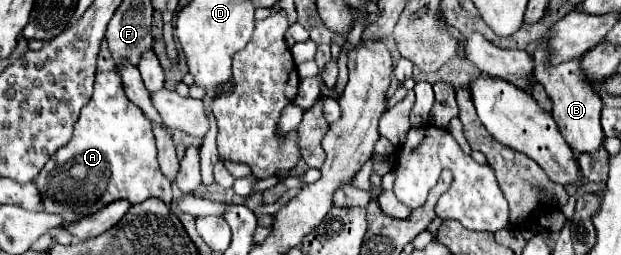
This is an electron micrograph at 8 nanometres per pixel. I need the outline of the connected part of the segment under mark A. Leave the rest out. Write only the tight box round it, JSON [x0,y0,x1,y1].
[34,71,172,225]

